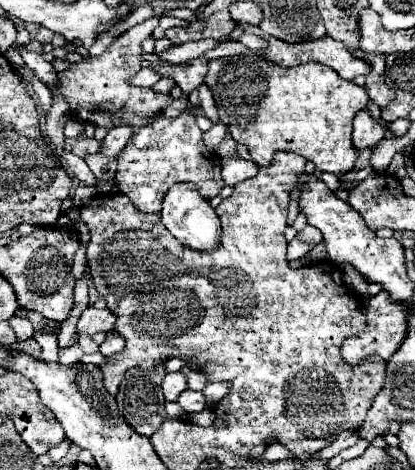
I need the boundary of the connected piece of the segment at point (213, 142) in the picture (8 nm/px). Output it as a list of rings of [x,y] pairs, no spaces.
[[[213,123],[213,127],[203,133],[203,143],[207,145],[207,149],[215,149],[223,141],[225,133],[227,133],[227,127],[223,123]]]

